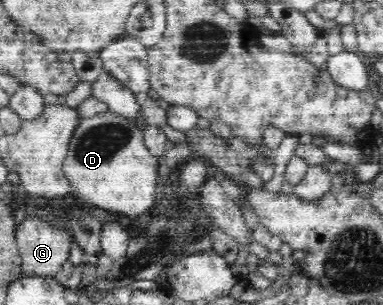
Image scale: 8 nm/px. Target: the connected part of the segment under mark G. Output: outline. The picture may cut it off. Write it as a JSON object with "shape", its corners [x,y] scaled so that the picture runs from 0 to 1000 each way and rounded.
{"shape":[[[70,708],[47,741],[57,902],[138,908],[180,846],[183,767],[102,711]]]}

